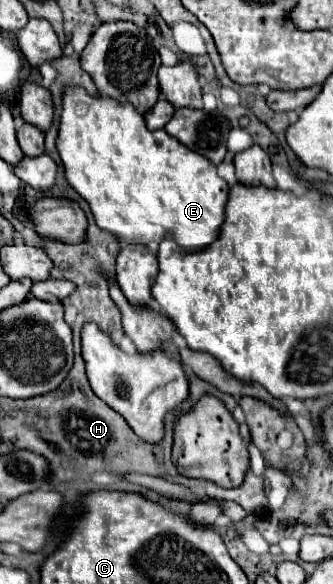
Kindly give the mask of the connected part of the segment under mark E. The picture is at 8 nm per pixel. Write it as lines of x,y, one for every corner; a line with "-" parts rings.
80,87
66,89
64,91
64,101
62,101
62,117
60,117
60,131
58,131
56,147
58,147
58,153
62,157
68,183
90,203
90,209
92,209
94,219
96,219
96,225
100,229
110,231
112,235
116,235
122,243
130,243
130,245
150,245
152,241
160,243
164,237
172,237
184,253
198,253
198,251
206,249
210,243
214,243
218,239
220,227
224,223
224,209
226,209
228,195
230,195
228,181
218,175
214,163
208,163
208,159
204,159
202,155
196,155
196,151
188,151
188,147
184,147
178,139
172,139
164,129
160,129
160,131
148,131
146,129
146,123
144,123
144,117
138,115
136,109
130,103
120,105
114,99
108,99
108,97
94,99
84,89
80,89

